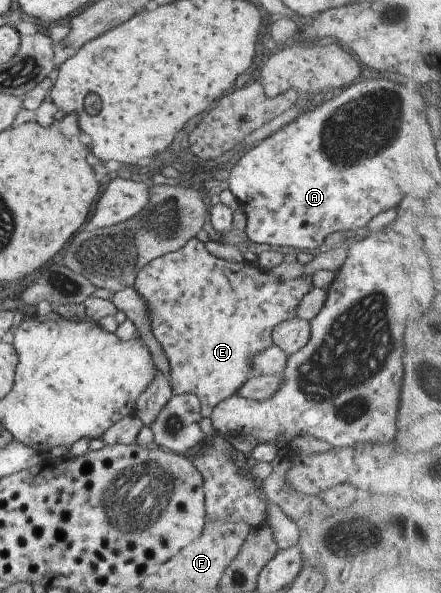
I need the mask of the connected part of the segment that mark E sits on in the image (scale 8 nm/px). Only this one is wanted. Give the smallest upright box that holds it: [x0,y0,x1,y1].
[132,237,312,417]

